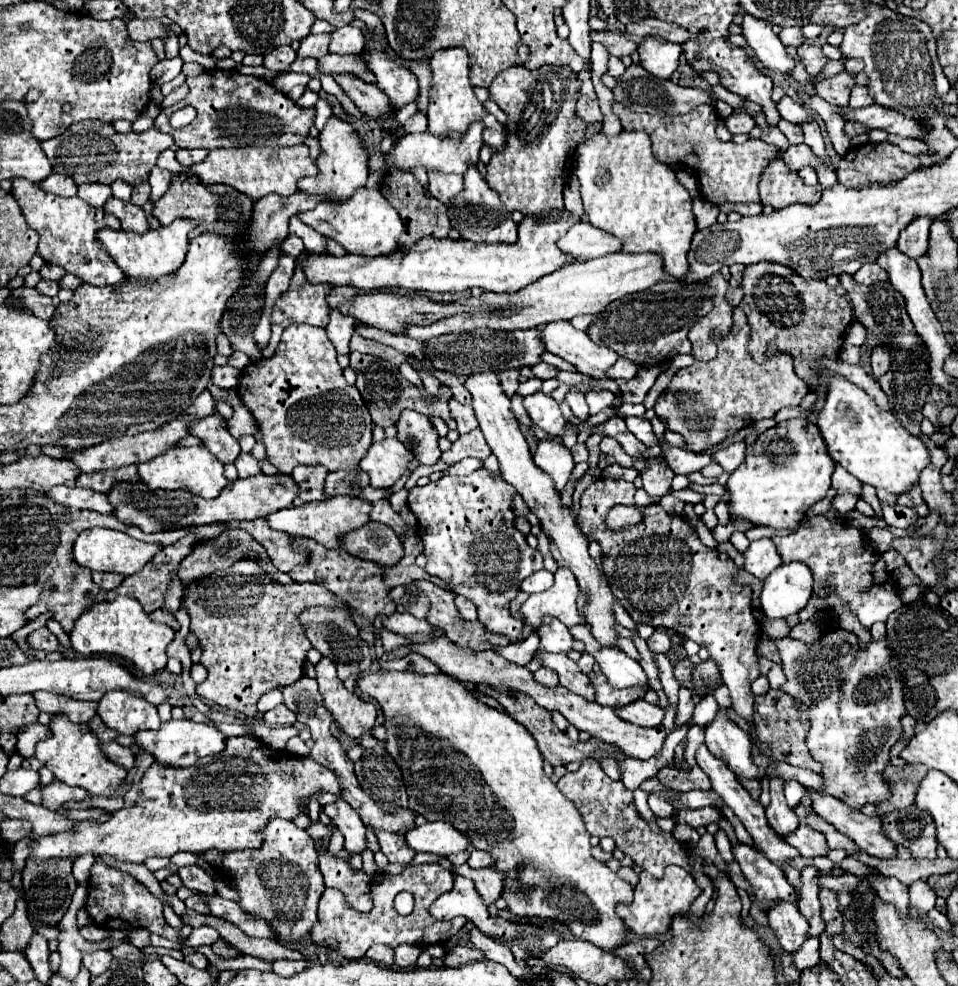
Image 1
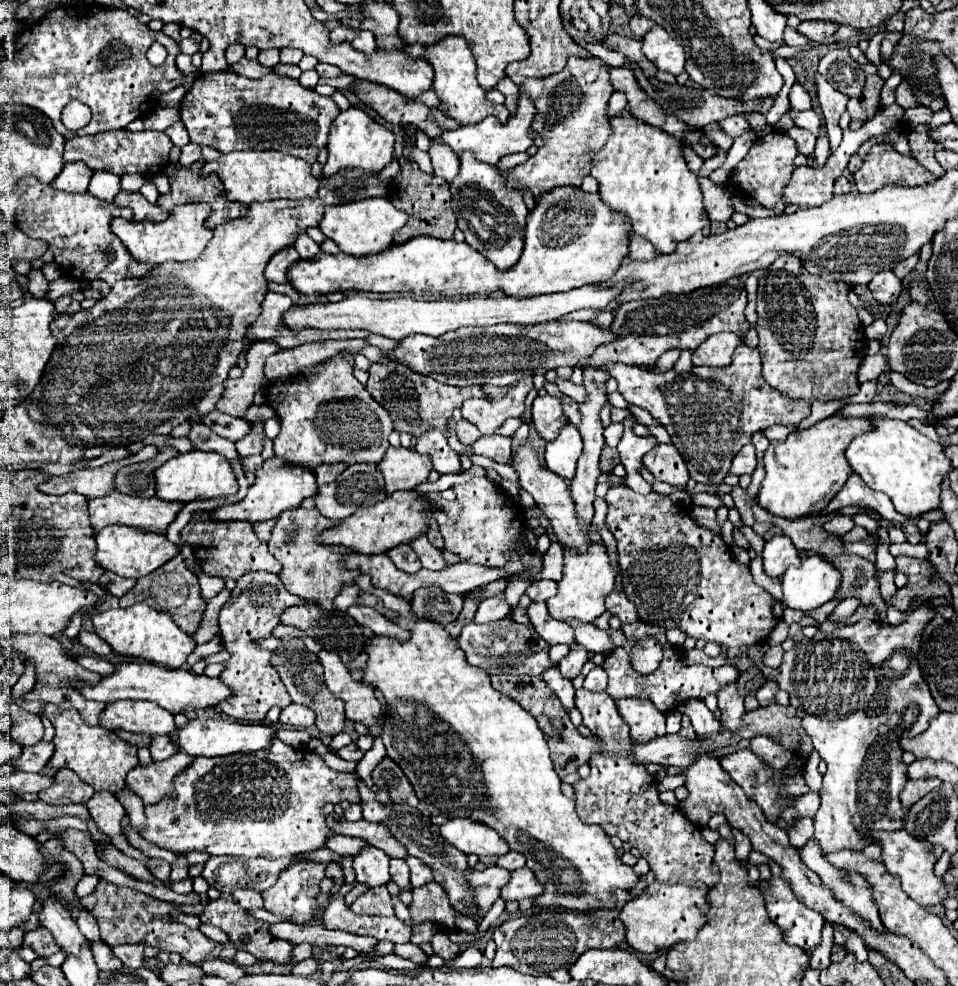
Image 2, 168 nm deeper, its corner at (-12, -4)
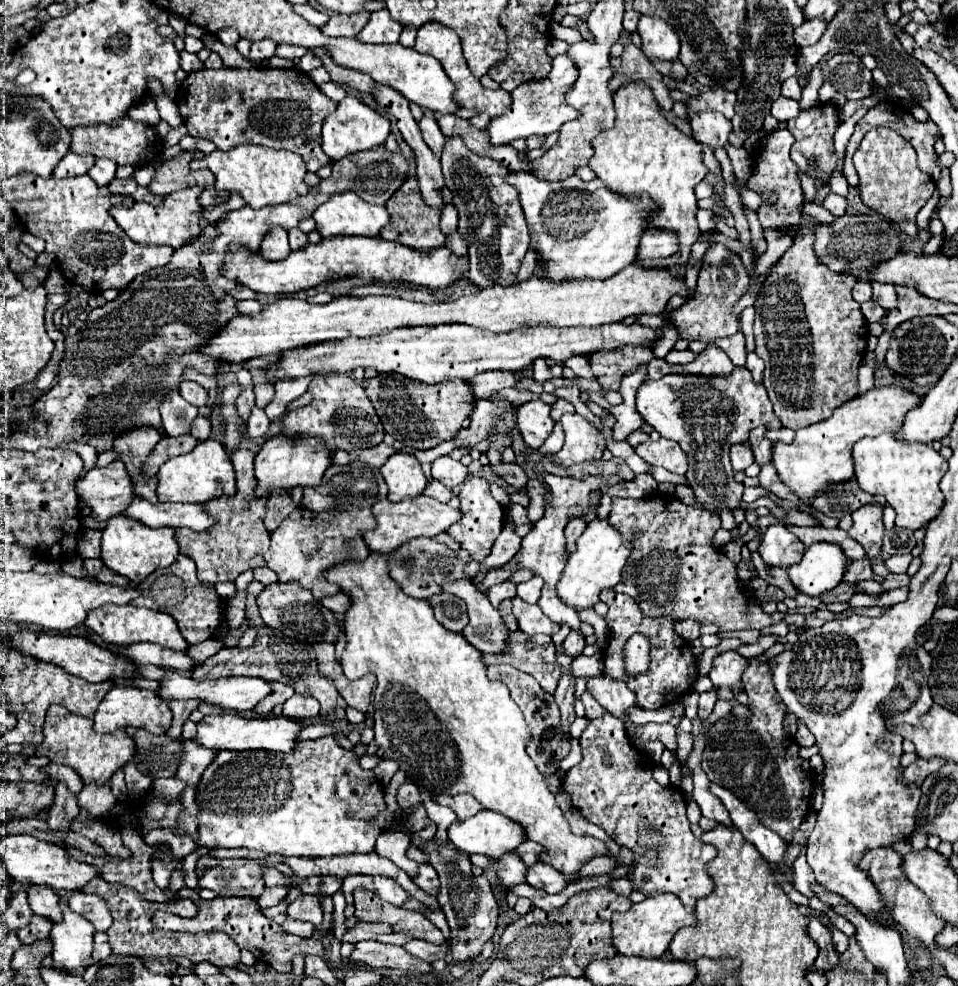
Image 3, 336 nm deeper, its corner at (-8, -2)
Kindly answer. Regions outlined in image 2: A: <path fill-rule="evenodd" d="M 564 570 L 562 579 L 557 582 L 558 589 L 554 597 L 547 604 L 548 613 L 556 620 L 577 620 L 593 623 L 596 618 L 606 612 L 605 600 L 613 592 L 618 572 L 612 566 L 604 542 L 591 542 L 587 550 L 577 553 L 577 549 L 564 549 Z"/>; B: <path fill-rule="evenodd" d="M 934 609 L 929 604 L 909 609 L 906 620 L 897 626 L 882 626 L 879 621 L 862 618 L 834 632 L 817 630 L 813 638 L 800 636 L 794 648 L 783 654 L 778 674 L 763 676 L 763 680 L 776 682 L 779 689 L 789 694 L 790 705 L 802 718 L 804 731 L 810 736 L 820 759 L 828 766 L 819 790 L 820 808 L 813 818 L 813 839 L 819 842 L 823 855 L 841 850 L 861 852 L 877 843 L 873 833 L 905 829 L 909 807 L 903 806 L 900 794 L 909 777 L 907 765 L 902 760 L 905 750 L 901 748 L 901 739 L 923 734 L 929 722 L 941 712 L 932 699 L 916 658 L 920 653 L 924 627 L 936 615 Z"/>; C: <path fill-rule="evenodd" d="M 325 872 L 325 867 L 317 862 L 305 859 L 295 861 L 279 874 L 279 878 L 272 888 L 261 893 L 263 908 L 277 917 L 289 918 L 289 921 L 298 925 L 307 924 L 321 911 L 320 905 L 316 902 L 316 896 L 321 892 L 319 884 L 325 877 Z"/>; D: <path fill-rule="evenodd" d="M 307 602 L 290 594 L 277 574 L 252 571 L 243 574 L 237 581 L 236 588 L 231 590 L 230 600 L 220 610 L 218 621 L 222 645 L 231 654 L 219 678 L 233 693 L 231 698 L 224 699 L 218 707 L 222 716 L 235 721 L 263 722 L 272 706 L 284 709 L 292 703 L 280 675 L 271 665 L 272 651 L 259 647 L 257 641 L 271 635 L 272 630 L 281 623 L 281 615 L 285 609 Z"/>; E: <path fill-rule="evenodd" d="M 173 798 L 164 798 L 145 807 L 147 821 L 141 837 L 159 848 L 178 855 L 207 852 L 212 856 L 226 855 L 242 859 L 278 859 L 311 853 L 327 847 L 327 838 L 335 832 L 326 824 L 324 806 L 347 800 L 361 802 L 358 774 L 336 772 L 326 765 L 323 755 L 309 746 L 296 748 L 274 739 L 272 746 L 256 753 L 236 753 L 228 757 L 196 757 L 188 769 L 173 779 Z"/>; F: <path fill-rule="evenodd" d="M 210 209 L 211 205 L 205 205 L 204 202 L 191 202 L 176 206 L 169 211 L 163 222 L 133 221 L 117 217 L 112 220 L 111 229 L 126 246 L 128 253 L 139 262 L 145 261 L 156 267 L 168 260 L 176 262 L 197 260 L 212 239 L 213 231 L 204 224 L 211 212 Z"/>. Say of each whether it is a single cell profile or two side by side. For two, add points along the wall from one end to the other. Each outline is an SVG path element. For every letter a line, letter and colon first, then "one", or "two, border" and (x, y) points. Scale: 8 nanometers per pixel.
A: one
B: one
C: one
D: one
E: one
F: one

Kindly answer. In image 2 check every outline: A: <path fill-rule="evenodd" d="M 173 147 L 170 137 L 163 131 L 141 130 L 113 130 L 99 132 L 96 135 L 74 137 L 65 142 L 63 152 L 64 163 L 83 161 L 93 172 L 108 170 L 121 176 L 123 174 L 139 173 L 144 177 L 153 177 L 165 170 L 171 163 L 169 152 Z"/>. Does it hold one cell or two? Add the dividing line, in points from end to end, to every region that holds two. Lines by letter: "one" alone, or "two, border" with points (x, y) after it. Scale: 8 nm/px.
A: one

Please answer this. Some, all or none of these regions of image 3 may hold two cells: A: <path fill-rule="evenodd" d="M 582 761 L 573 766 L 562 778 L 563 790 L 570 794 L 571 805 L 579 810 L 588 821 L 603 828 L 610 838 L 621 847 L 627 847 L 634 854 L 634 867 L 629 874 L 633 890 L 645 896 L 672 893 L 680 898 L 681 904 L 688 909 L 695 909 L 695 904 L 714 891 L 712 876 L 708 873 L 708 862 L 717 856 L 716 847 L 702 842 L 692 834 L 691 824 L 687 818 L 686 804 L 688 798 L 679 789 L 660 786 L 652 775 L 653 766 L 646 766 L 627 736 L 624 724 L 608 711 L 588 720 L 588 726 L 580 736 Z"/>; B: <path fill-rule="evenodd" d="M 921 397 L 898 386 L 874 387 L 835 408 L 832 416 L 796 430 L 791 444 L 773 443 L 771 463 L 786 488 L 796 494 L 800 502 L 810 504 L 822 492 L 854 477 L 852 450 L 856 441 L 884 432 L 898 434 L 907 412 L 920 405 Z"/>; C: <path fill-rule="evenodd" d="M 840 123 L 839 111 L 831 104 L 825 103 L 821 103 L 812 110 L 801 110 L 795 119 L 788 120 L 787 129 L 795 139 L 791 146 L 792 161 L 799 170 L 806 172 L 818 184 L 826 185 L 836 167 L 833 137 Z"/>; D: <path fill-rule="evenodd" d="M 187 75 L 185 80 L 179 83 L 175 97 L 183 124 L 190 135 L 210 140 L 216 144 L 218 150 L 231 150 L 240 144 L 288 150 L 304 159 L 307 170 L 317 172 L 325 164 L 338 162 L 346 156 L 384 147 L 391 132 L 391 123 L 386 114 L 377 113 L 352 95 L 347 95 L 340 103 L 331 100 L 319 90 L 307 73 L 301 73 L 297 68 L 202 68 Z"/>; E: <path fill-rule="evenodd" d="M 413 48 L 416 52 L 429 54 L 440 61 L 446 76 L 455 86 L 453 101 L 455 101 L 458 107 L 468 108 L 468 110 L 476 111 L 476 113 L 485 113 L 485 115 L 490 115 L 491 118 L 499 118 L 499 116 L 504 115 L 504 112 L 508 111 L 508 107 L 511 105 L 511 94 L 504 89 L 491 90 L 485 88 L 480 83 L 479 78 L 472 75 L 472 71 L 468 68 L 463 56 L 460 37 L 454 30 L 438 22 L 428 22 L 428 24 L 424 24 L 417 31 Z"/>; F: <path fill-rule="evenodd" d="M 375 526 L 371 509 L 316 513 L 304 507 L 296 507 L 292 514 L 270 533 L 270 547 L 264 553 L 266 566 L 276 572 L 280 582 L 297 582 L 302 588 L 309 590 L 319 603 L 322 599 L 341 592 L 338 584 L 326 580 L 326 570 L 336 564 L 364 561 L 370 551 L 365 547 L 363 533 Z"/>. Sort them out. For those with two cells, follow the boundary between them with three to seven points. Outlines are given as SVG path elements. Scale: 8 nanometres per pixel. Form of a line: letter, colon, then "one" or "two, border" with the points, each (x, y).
A: one
B: one
C: one
D: two, border (339, 103), (323, 120), (320, 129), (320, 147), (331, 162)
E: one
F: one

